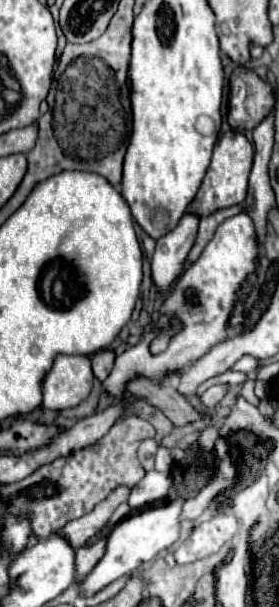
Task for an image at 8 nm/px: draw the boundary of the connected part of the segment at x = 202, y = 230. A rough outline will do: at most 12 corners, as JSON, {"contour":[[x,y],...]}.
{"contour":[[233,205],[199,223],[197,241],[187,255],[187,263],[197,261],[203,247],[213,237],[219,223],[243,211],[243,205]]}

